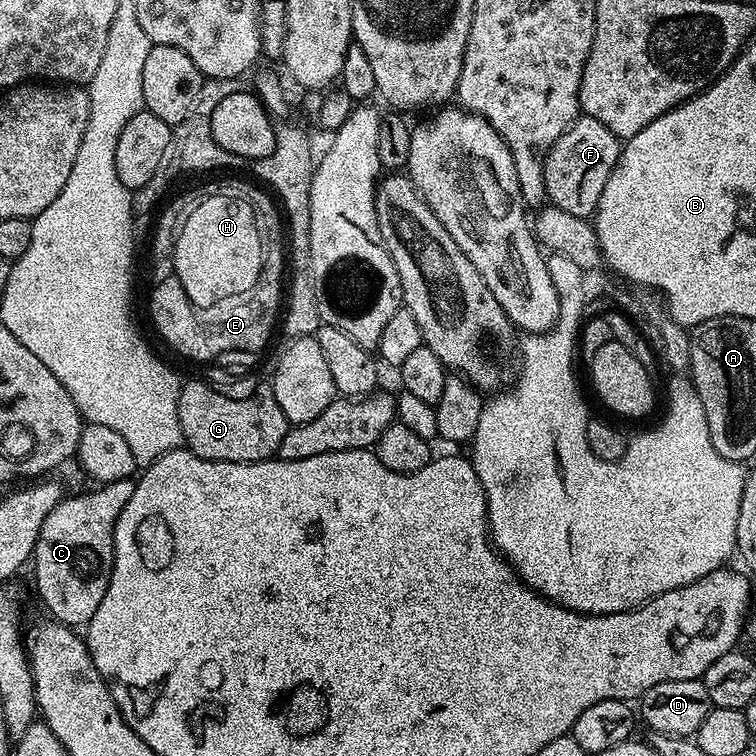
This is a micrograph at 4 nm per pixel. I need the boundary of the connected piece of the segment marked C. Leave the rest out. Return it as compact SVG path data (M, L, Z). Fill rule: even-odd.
M119 480L93 487L93 492L80 492L64 499L46 514L34 553L36 592L48 607L47 615L69 626L87 626L94 618L106 586L110 582L114 562L114 526L122 506L134 494L132 480Z

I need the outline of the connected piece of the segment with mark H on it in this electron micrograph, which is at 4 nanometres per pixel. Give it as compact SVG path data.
M210 194L204 203L186 218L182 234L173 250L174 274L182 282L182 290L186 290L190 302L198 308L209 308L212 304L222 302L222 298L230 298L234 294L250 290L250 286L260 280L262 262L263 246L251 205L244 200L226 198L219 194Z

